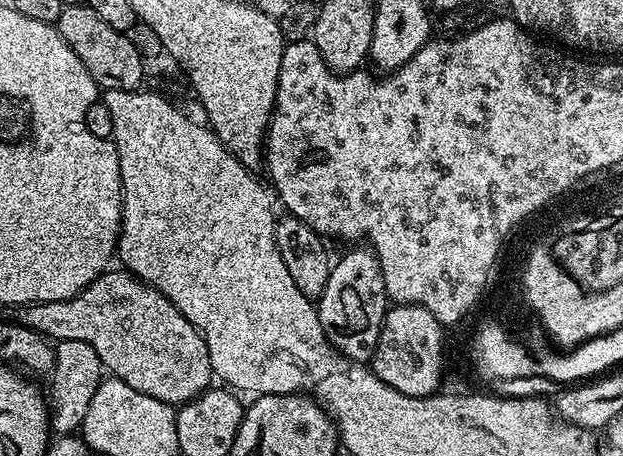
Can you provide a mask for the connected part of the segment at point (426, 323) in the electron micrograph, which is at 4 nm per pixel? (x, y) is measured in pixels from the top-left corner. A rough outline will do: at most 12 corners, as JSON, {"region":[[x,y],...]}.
{"region":[[396,304],[370,361],[407,396],[439,393],[445,329]]}

